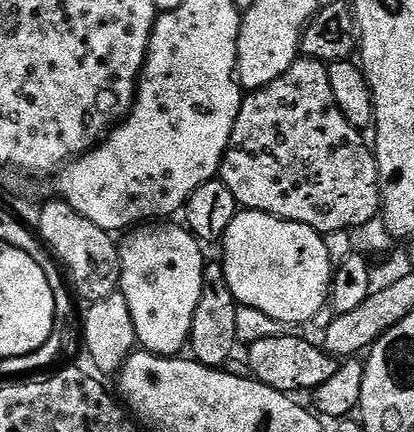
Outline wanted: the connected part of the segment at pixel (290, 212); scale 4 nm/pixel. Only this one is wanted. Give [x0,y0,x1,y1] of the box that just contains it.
[219,56,382,235]

